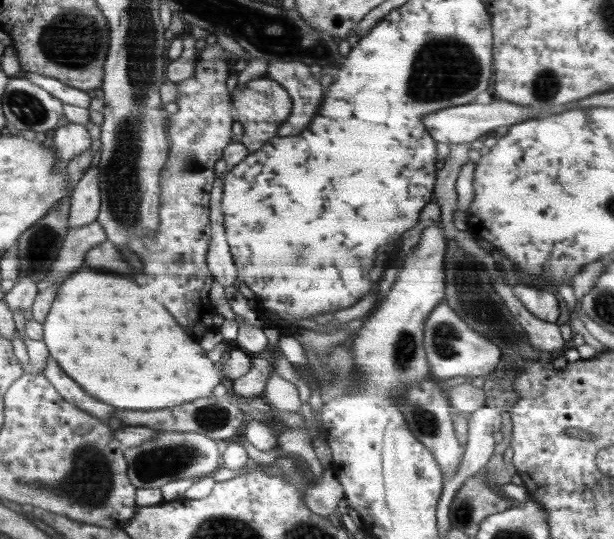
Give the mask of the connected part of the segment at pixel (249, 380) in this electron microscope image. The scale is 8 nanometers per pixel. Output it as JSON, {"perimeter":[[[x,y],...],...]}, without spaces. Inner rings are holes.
{"perimeter":[[[251,358],[249,372],[230,383],[231,394],[235,397],[257,397],[263,391],[263,385],[270,381],[273,363],[267,359]]]}

